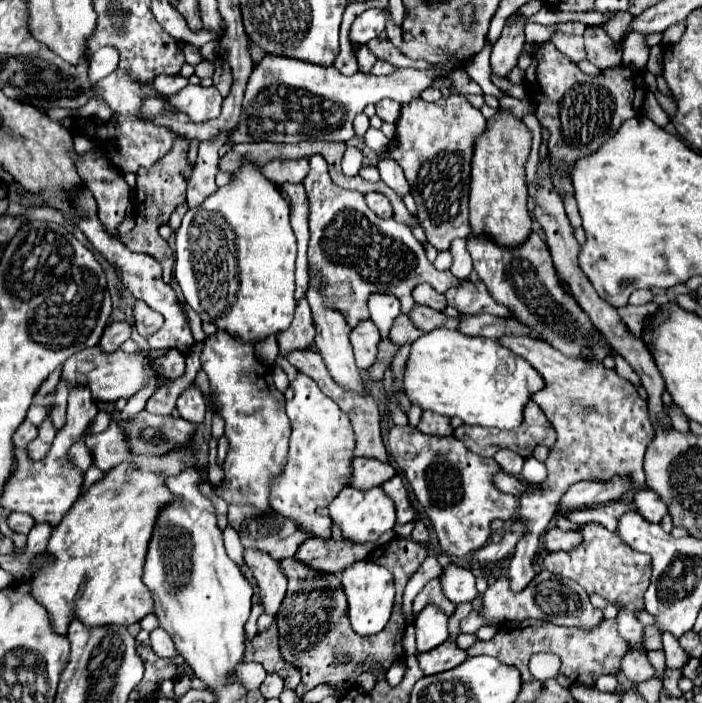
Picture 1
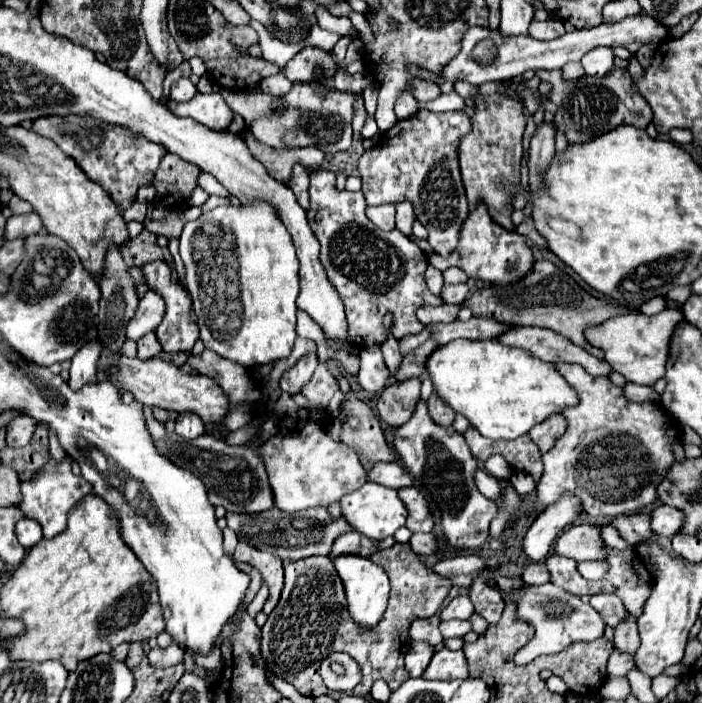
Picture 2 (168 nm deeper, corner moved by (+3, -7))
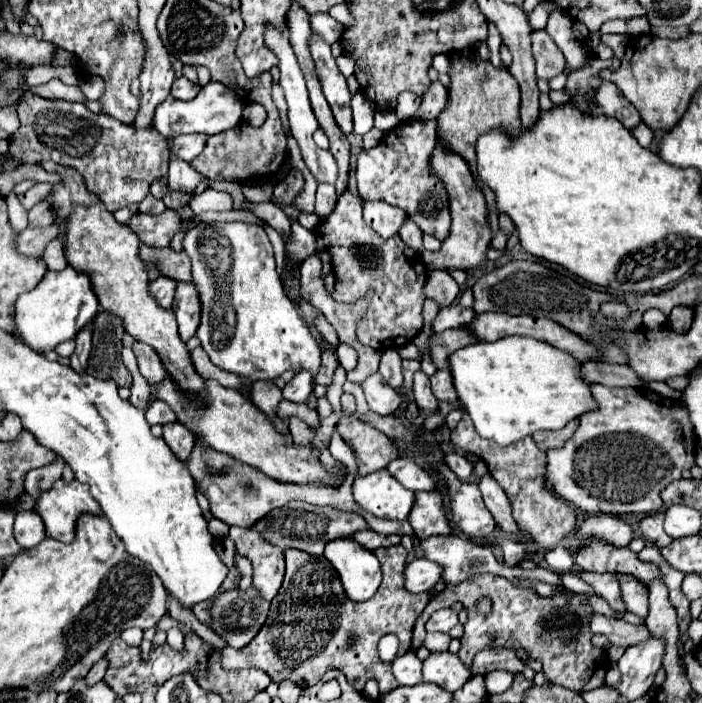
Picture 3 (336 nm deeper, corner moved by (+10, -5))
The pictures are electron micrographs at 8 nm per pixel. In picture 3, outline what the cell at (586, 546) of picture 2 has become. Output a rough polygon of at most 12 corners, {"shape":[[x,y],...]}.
{"shape":[[600,513],[584,519],[570,541],[578,551],[588,537],[626,547],[634,531],[624,519]]}

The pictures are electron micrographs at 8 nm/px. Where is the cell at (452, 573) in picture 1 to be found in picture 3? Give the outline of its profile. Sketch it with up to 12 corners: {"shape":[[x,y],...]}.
{"shape":[[440,609],[428,619],[428,633],[448,633],[458,615]]}

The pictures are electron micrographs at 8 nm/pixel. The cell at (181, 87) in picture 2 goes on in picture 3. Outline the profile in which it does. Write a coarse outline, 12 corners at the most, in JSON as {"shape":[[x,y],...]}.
{"shape":[[178,77],[172,83],[172,95],[182,101],[194,99],[200,85]]}

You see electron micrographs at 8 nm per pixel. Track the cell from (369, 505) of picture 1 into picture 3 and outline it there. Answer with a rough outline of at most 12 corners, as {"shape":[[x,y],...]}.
{"shape":[[386,469],[356,477],[360,507],[380,519],[404,521],[414,491]]}

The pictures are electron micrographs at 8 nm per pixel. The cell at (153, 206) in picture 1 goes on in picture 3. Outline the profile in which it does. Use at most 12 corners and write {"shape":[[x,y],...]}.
{"shape":[[140,245],[140,257],[166,277],[192,281],[186,251],[150,249]]}

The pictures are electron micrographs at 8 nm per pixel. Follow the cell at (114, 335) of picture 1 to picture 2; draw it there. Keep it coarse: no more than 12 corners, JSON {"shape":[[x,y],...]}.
{"shape":[[147,291],[125,339],[139,341],[163,317],[163,299]]}

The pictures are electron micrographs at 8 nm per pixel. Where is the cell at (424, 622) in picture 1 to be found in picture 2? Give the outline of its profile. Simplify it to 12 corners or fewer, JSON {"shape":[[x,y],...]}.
{"shape":[[413,641],[405,655],[411,677],[421,677],[435,653],[427,641]]}

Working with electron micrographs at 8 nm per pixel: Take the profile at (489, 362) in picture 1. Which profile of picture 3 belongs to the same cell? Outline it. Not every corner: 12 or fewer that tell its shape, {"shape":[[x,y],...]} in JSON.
{"shape":[[532,337],[450,357],[498,445],[598,409],[578,359]]}

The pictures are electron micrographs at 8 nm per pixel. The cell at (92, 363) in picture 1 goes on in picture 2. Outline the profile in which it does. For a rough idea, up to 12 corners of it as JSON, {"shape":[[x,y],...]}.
{"shape":[[119,357],[113,371],[141,405],[193,411],[203,423],[227,415],[211,377],[153,357]]}

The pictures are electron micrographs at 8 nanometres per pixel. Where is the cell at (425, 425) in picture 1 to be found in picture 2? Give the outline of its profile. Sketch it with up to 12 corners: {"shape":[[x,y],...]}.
{"shape":[[429,397],[431,419],[439,427],[451,427],[455,413],[435,397]]}

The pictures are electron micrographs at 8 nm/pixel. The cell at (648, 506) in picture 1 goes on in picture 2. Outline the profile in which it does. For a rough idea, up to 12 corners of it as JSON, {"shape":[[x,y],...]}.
{"shape":[[669,505],[651,511],[655,535],[675,535],[683,513]]}

